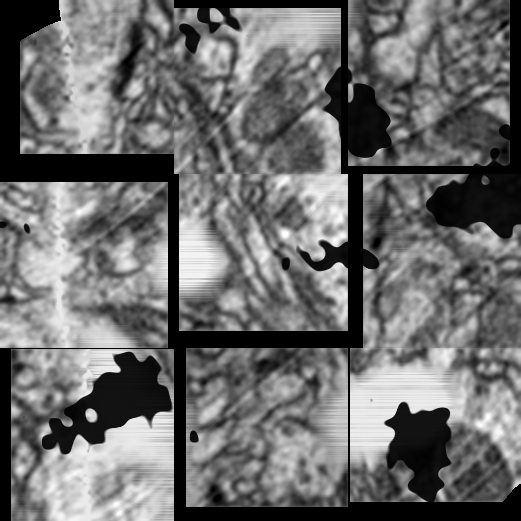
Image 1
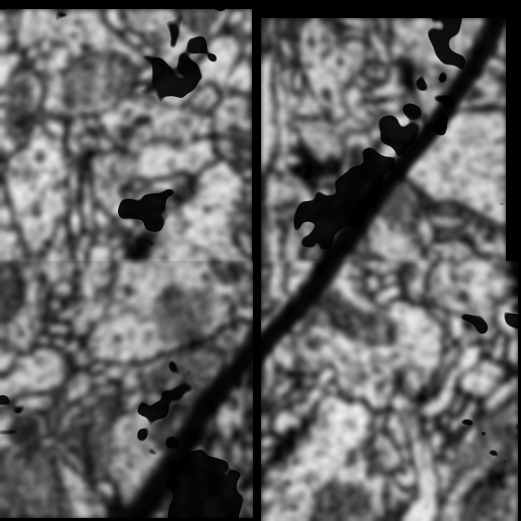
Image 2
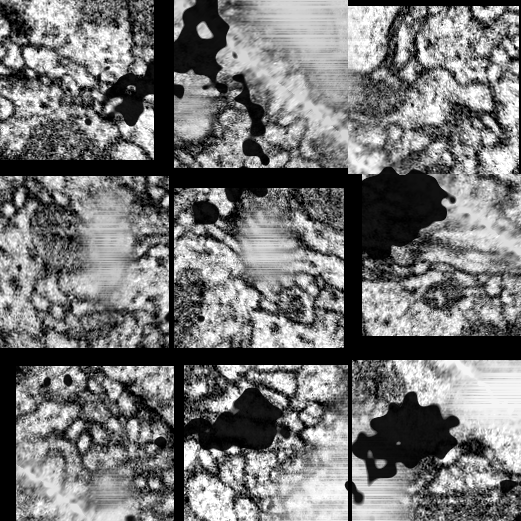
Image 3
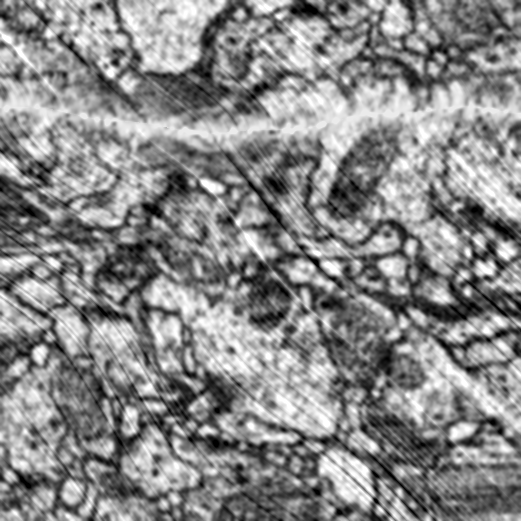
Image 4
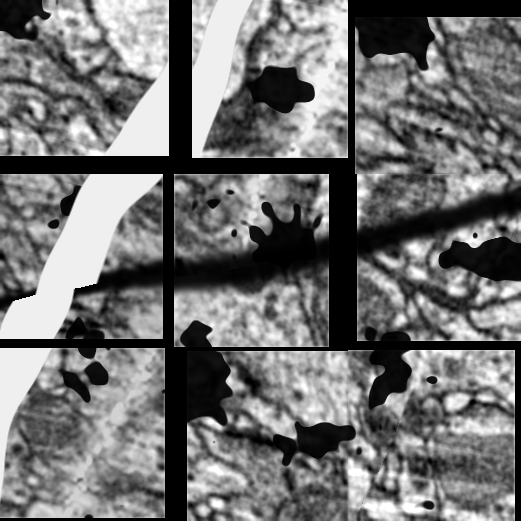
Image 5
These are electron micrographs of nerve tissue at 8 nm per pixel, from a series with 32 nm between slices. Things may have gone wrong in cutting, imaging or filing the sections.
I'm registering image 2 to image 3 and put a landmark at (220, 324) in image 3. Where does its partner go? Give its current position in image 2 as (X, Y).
(341, 360)

